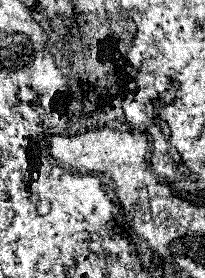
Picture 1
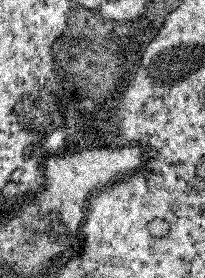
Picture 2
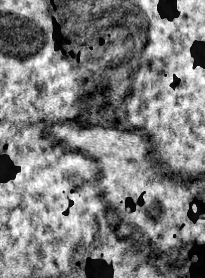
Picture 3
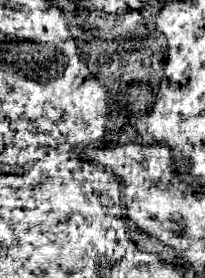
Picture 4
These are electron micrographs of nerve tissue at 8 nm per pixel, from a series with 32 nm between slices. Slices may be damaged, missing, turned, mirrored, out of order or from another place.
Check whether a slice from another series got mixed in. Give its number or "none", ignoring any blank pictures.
none

